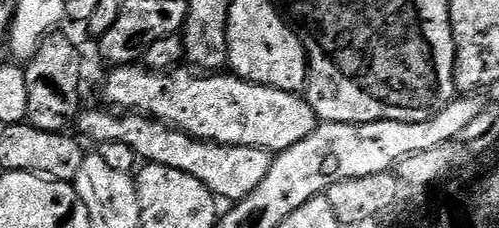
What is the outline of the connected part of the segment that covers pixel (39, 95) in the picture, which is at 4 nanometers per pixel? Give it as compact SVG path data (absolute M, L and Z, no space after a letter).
M56 31L47 34L39 50L25 65L25 83L29 83L29 111L27 121L33 127L50 133L64 132L68 127L67 117L74 118L80 112L79 69L75 66L75 45L63 34Z

